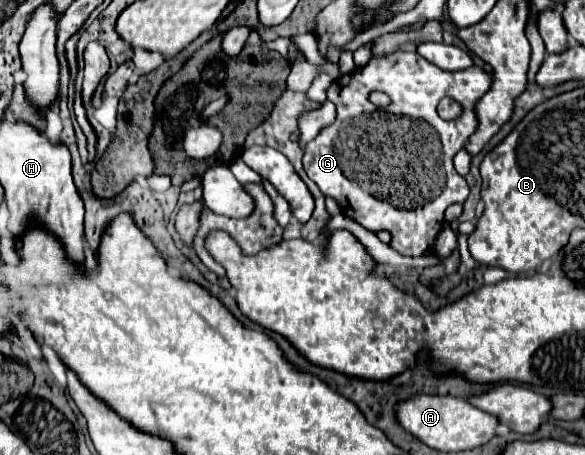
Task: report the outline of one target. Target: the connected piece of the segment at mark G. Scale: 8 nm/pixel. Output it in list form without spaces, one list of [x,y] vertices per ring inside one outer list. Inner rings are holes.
[[[396,51],[388,57],[370,59],[364,67],[358,67],[352,73],[336,79],[328,89],[328,99],[336,105],[338,117],[304,147],[304,171],[326,197],[336,199],[346,217],[354,219],[372,233],[388,231],[392,235],[390,247],[394,247],[402,255],[424,255],[434,245],[434,239],[440,231],[440,221],[444,221],[446,207],[452,203],[464,203],[470,195],[470,187],[466,179],[456,173],[452,157],[478,129],[476,103],[490,89],[490,85],[490,73],[476,65],[464,71],[450,73],[440,71],[436,65],[424,61],[424,57],[420,57],[418,53],[404,51]],[[372,91],[384,91],[392,99],[390,107],[382,109],[370,103],[368,97]],[[442,97],[452,97],[462,103],[464,113],[460,119],[440,119],[440,115],[436,113],[436,105]]]

